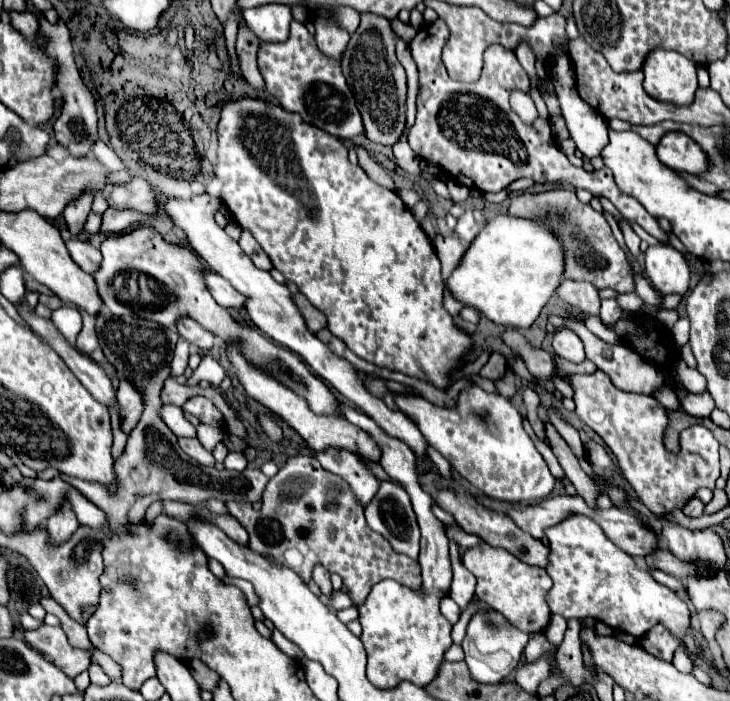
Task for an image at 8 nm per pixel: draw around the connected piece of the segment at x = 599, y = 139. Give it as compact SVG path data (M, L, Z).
M558 58L552 60L552 82L560 100L560 108L562 108L562 116L568 124L570 136L576 142L576 148L586 156L586 158L594 158L600 156L602 148L606 146L608 140L608 122L602 118L600 112L596 112L594 108L590 108L590 104L586 104L576 90L576 80L574 80L574 68L572 68L572 60L570 58Z

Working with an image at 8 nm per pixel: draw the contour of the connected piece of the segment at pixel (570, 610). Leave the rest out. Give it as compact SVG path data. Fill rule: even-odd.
M572 516L562 524L546 530L550 540L550 560L546 566L548 576L554 580L548 592L552 614L570 618L596 618L614 630L628 632L642 638L650 628L662 624L672 636L680 640L690 656L700 656L700 642L692 634L692 616L688 604L678 598L670 588L658 584L650 570L638 568L634 558L614 546L604 530L586 516Z

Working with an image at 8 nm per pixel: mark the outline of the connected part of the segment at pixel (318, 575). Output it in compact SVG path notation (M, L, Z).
M318 566L318 568L314 568L314 582L320 586L320 590L322 590L322 594L324 596L332 596L332 584L330 584L330 574L322 568L322 566Z

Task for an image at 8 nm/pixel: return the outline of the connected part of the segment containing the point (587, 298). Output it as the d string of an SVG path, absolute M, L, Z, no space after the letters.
M562 280L560 286L556 288L556 294L562 302L580 308L588 316L598 316L600 314L600 298L598 290L590 282L580 282L580 280Z

